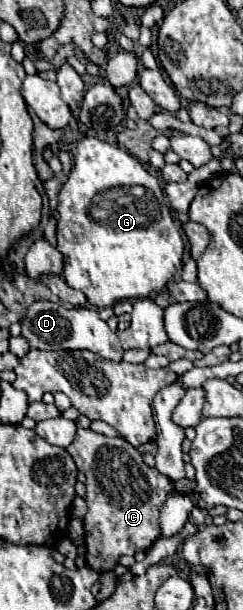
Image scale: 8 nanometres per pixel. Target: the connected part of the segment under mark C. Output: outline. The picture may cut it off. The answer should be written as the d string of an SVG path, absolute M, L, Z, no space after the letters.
M78 429L76 439L66 451L86 475L86 563L98 573L112 571L122 555L148 551L150 545L160 537L158 513L168 495L192 493L196 489L196 481L172 481L170 477L158 473L158 469L148 467L142 461L140 451L124 437L104 437L90 429Z

